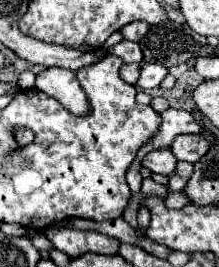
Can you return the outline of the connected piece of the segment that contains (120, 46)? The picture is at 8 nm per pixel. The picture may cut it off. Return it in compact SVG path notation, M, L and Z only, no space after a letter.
M122 40L118 44L114 44L108 52L120 56L124 60L124 64L140 64L142 62L142 52L138 42L130 42L130 40Z

